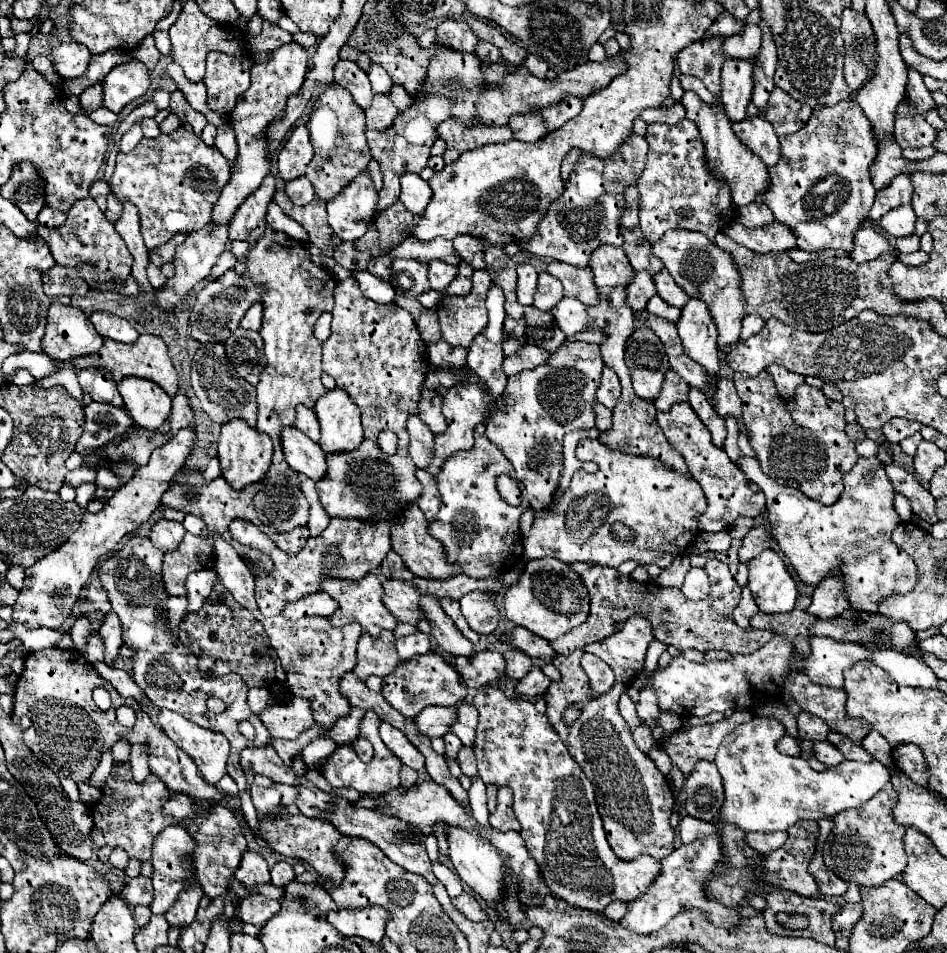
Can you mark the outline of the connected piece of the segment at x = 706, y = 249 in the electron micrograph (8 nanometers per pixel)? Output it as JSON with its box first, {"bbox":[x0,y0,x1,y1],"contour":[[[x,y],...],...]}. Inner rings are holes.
{"bbox":[652,231,746,349],"contour":[[[668,231],[658,243],[652,245],[652,255],[660,257],[674,281],[690,295],[700,297],[712,309],[712,317],[718,325],[718,345],[724,349],[740,339],[740,323],[746,315],[744,297],[740,293],[740,275],[730,255],[720,251],[718,245],[708,241],[696,231]]]}

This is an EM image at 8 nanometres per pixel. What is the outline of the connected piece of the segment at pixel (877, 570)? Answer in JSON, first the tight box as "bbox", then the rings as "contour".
{"bbox":[740,455,916,611],"contour":[[[742,455],[740,471],[764,491],[772,535],[804,583],[816,585],[830,569],[838,569],[846,579],[850,605],[864,611],[876,611],[878,603],[890,593],[914,589],[916,563],[892,541],[892,531],[900,517],[894,509],[894,489],[886,477],[884,463],[876,455],[856,461],[854,469],[844,477],[842,497],[830,507],[808,499],[794,487],[768,479],[756,457]]]}

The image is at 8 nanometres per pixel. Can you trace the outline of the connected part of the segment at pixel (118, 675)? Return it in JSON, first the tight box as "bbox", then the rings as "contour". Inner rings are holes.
{"bbox":[94,663,148,707],"contour":[[[94,663],[94,669],[100,673],[100,677],[104,677],[106,681],[110,681],[120,695],[124,695],[124,697],[136,697],[136,701],[140,701],[140,705],[148,707],[144,691],[134,683],[134,679],[126,671],[118,669],[118,667],[110,667],[106,663]]]}

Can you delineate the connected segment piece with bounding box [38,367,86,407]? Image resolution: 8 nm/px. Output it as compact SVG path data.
M62 367L62 369L60 369L56 375L52 375L52 377L40 379L38 385L40 385L40 387L64 385L66 391L68 391L82 407L86 407L86 403L84 403L84 399L82 399L82 387L80 387L80 383L78 383L78 377L76 377L76 373L74 373L72 369L68 369L68 367Z

